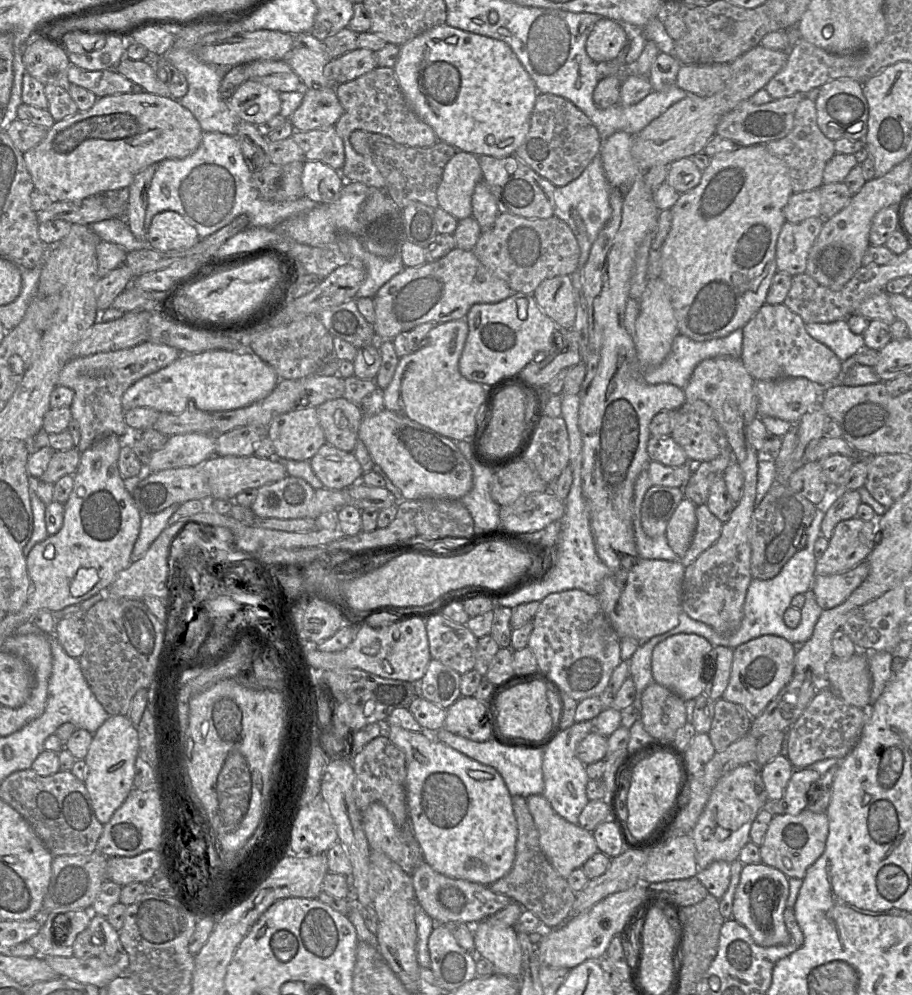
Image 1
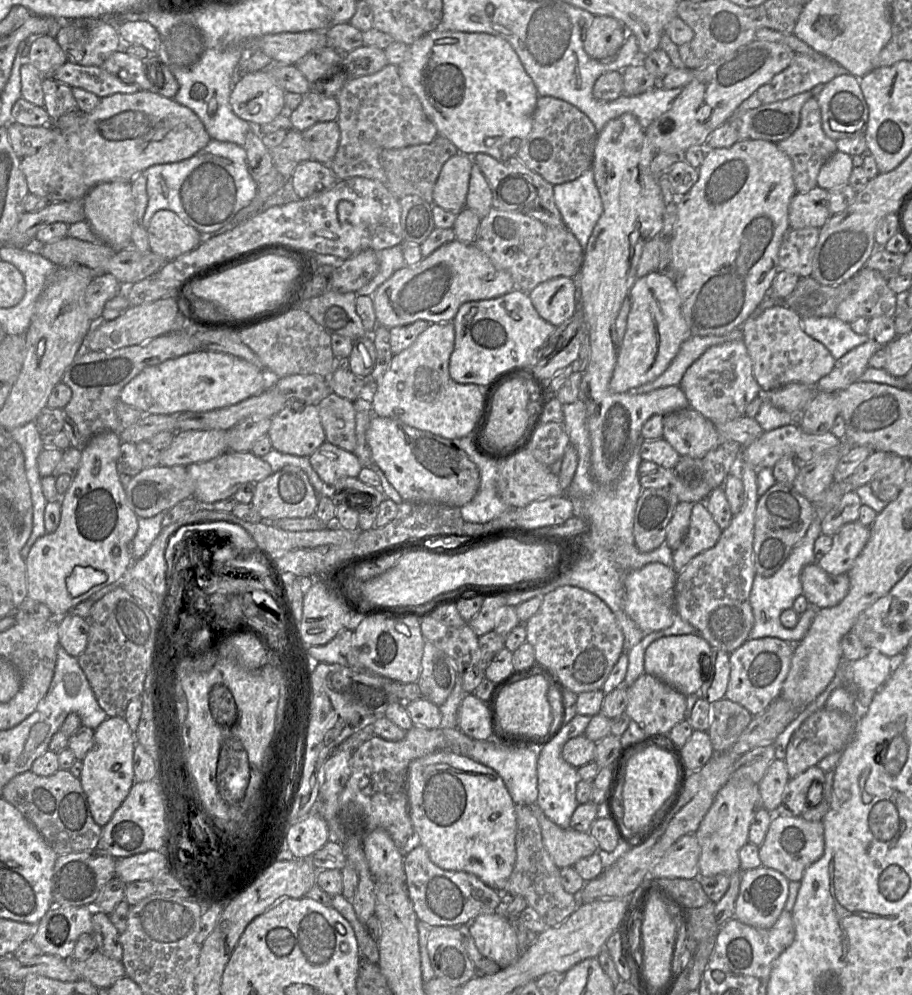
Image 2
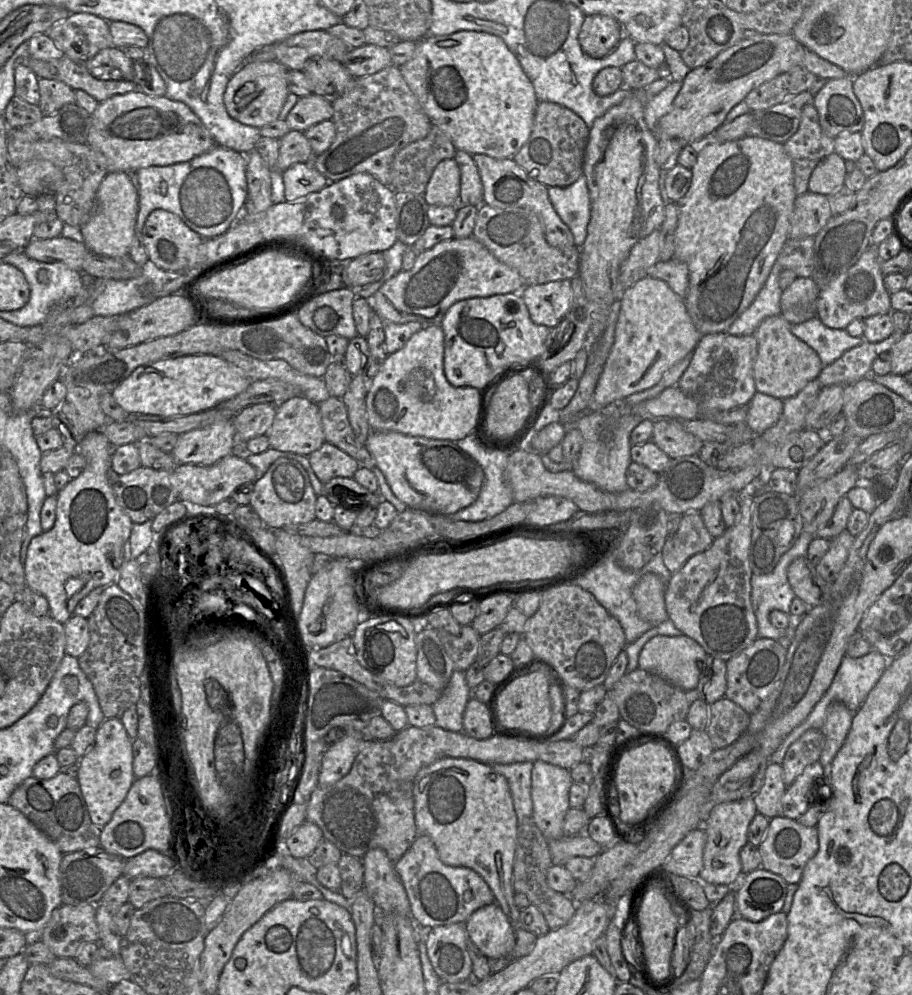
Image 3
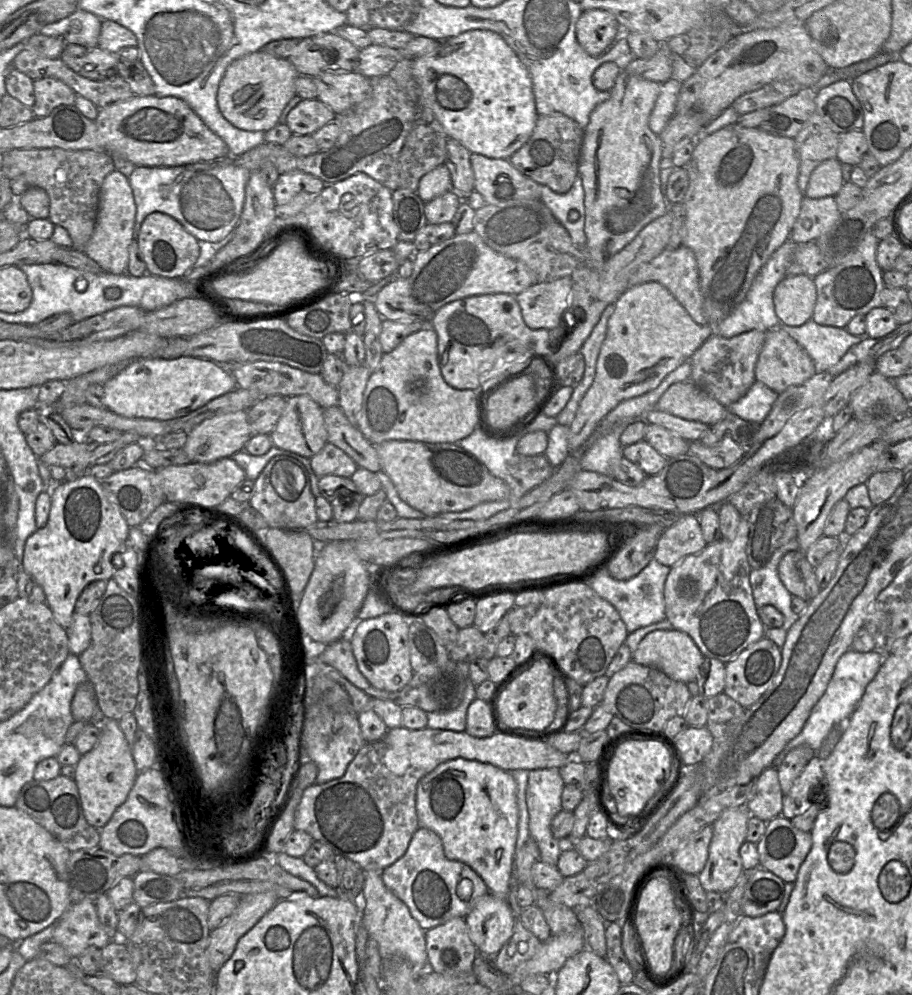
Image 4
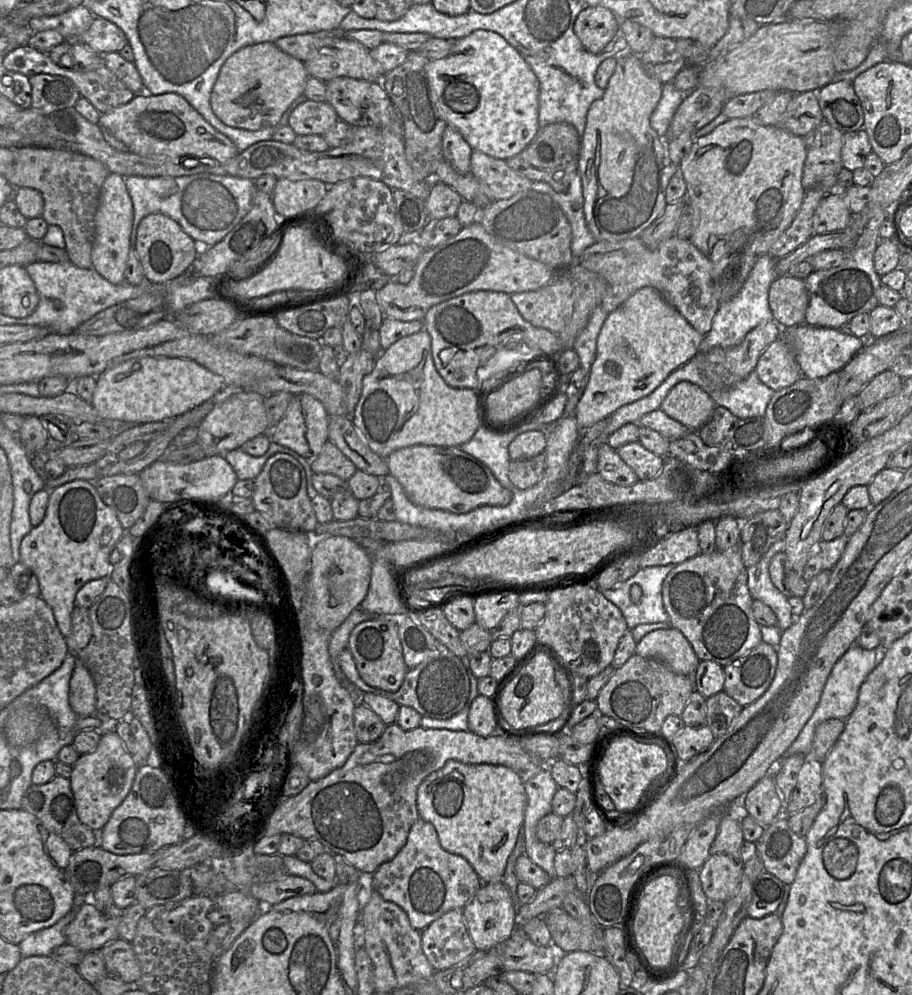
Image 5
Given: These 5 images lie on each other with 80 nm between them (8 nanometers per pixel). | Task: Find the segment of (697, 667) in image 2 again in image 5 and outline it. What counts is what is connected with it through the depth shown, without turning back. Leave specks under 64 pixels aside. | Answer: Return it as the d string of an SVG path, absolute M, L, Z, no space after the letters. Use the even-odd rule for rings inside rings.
M675 628L649 632L636 644L635 654L660 660L675 673L686 676L695 673L700 663L690 642Z

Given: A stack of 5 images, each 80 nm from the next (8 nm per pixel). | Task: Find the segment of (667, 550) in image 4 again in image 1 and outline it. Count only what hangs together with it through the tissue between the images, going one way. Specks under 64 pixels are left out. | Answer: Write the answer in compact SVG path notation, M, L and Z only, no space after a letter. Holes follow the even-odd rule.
M706 504L696 507L697 527L690 547L680 558L688 567L705 550L710 548L721 536L724 523L712 514Z

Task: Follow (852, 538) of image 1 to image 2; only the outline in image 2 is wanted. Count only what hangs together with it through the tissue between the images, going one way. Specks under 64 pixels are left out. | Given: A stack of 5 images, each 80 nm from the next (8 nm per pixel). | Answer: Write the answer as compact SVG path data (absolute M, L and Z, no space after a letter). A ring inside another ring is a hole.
M858 520L844 524L832 536L833 543L830 551L817 564L832 575L848 573L865 547L869 536L870 528Z

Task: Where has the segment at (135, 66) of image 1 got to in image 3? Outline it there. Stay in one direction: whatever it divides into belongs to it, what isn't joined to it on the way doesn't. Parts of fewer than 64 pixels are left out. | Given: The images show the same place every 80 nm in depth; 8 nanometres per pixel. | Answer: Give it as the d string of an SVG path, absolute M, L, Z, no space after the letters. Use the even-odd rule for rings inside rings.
M120 48L102 49L83 64L89 73L97 79L133 81L134 61L127 57Z

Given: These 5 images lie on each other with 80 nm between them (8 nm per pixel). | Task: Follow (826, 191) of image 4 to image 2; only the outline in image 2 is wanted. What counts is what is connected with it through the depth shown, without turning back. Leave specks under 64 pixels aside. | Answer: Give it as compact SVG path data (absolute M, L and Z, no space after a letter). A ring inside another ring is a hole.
M837 150L821 166L817 186L828 191L848 184L852 168L852 156Z

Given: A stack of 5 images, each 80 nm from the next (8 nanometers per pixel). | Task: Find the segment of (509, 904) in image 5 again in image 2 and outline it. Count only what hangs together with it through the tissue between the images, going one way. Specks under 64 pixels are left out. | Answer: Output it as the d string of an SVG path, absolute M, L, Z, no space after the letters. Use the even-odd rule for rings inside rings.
M502 911L479 915L468 927L481 955L496 962L501 969L519 958L516 935Z

